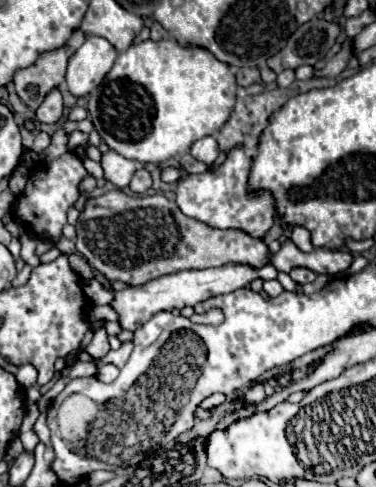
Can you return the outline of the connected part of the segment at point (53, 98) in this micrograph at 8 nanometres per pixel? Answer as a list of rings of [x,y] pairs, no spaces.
[[[52,90],[52,92],[46,96],[44,104],[36,110],[36,118],[38,118],[38,122],[56,124],[62,116],[64,116],[62,94],[60,94],[60,90]]]

